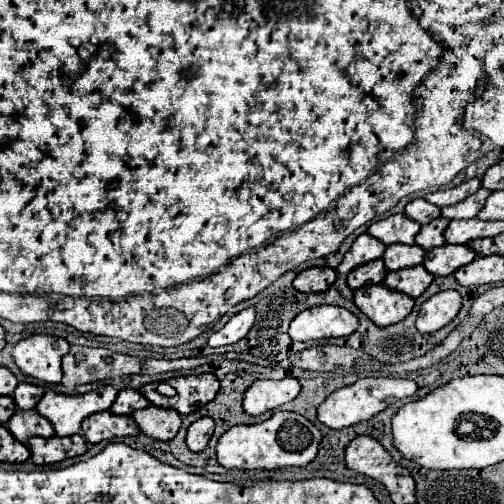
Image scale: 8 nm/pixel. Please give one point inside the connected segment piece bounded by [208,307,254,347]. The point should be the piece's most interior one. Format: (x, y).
(237, 328)

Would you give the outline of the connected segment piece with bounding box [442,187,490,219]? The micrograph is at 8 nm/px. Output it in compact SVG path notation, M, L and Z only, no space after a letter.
M480 187L474 195L466 197L464 201L460 201L456 205L442 207L442 217L446 217L446 219L472 219L484 207L488 195L490 195L490 191L484 189L484 187Z

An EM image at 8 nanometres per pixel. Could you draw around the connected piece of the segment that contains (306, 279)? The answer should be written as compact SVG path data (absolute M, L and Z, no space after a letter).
M312 267L296 275L294 287L302 293L322 293L336 281L336 271L330 267Z

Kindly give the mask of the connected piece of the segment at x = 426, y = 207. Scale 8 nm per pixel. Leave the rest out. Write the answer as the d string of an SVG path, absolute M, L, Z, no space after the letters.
M414 199L406 205L406 215L416 223L426 225L426 223L434 221L436 217L440 217L440 207L428 203L426 199Z

